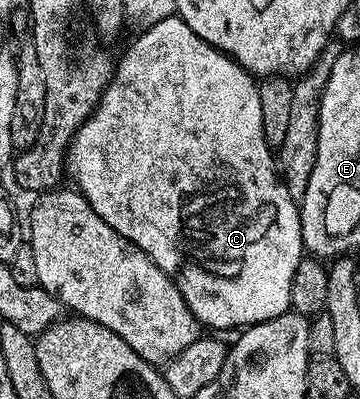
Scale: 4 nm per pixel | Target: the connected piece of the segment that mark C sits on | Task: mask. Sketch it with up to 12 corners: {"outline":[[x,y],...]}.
{"outline":[[159,20],[67,170],[202,327],[290,309],[258,79]]}

